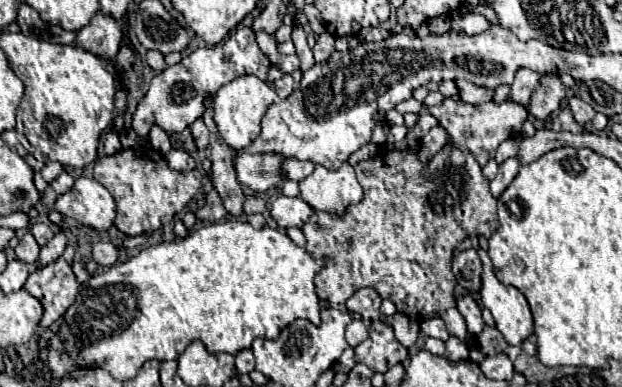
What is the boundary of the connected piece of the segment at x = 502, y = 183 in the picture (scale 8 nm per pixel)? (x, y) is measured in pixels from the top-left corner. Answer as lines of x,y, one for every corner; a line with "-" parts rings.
510,157
510,159
506,159
506,161
500,165
498,175
490,181
490,191
492,191
494,197
498,197
498,195
512,183
512,179
514,179
516,173
520,171
520,167
522,167
522,163
520,163
518,157

